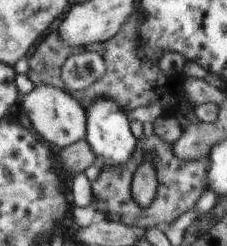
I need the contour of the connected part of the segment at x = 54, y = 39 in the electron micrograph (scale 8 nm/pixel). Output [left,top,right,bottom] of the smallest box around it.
[27,29,78,88]

